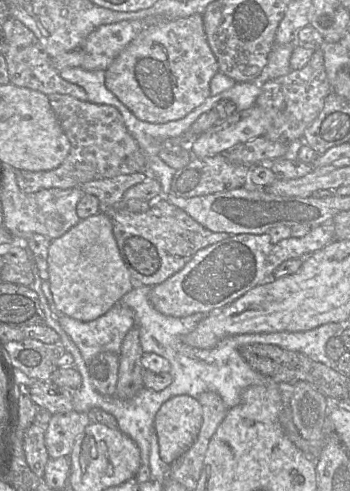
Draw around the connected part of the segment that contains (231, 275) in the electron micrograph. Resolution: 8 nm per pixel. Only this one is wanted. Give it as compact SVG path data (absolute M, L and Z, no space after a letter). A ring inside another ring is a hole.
M332 222L311 228L306 236L289 237L273 243L268 233L239 234L200 249L177 273L155 285L149 292L149 301L162 314L185 317L194 313L210 313L221 309L243 296L252 288L264 284L274 270L289 259L304 259L334 240Z

